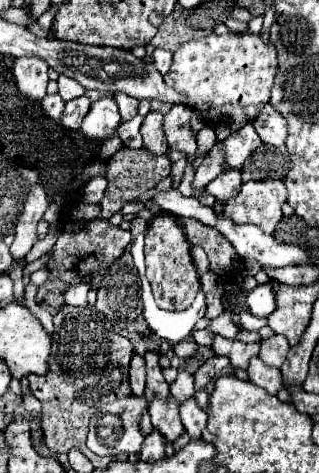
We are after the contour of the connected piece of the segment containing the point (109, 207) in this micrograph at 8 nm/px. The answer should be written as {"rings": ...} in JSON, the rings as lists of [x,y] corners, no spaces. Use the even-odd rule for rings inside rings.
{"rings":[[[123,146],[121,150],[117,150],[109,160],[107,160],[107,190],[105,190],[105,196],[103,200],[107,204],[101,204],[103,212],[101,212],[101,218],[109,220],[115,212],[119,212],[123,208],[123,204],[127,202],[133,202],[137,198],[141,198],[147,190],[155,188],[159,180],[163,180],[165,176],[171,174],[171,160],[167,154],[161,154],[161,156],[155,156],[155,154],[149,154],[149,150],[145,148],[139,148],[139,150],[133,150],[133,148],[127,148]]]}

